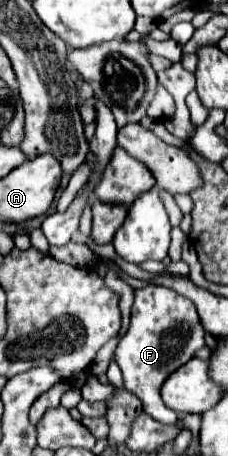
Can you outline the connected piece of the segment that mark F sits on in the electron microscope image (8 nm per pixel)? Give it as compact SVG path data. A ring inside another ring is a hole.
M148 285L134 289L130 329L120 339L114 351L114 359L122 371L124 387L142 401L144 413L160 423L176 423L178 415L164 405L160 387L170 373L190 361L192 355L204 345L204 329L200 325L194 303L172 289Z

